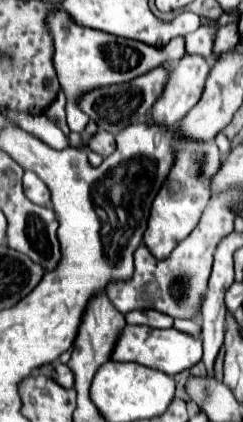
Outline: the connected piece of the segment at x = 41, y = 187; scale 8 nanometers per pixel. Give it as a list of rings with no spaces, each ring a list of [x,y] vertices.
[[[25,172],[23,176],[23,190],[25,196],[39,206],[49,206],[49,188],[47,184],[33,172]]]

